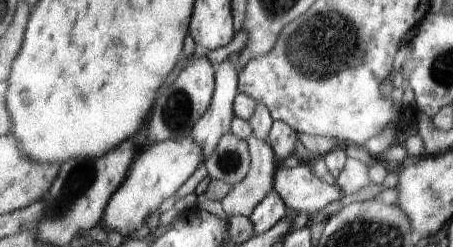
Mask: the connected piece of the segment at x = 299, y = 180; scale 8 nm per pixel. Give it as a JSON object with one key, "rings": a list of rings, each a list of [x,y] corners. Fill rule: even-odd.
{"rings":[[[301,161],[293,169],[276,169],[273,190],[287,209],[295,213],[307,212],[310,216],[325,209],[332,201],[344,197],[334,183],[320,181],[312,173],[311,164],[307,161]]]}

